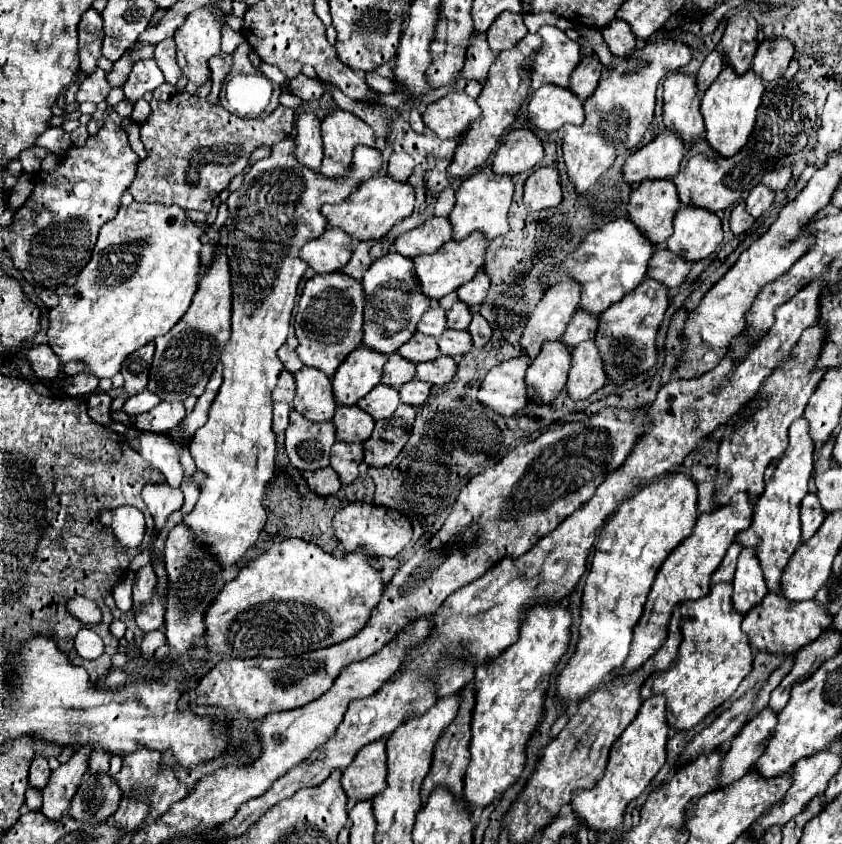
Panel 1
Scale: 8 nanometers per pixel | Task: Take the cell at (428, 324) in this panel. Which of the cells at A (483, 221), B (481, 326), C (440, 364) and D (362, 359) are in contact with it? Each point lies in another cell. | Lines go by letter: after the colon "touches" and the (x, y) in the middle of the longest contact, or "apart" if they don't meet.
A: apart
B: apart
C: apart
D: apart

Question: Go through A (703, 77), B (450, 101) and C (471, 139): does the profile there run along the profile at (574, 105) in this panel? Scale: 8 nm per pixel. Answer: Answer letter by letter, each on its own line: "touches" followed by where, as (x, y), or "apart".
A: apart
B: apart
C: touches (527, 98)

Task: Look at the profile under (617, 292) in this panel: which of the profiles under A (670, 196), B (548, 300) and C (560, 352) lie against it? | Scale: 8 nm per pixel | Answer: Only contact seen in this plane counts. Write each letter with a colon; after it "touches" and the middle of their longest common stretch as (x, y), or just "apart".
A: touches (640, 231)
B: touches (579, 289)
C: apart

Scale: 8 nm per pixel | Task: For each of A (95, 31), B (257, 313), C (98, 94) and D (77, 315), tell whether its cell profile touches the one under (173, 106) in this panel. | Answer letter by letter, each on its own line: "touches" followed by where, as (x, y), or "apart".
A: apart
B: touches (281, 140)
C: apart
D: touches (161, 203)

